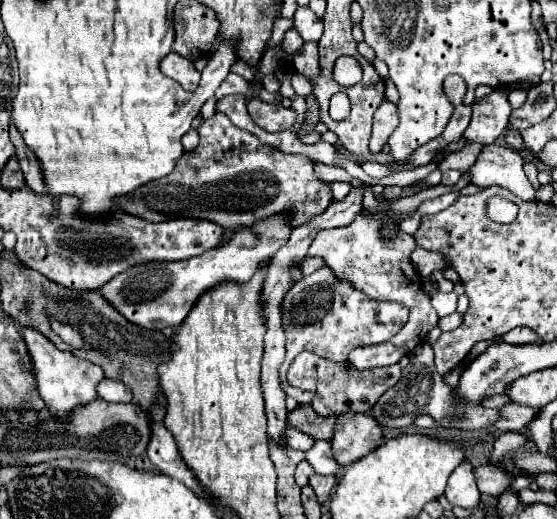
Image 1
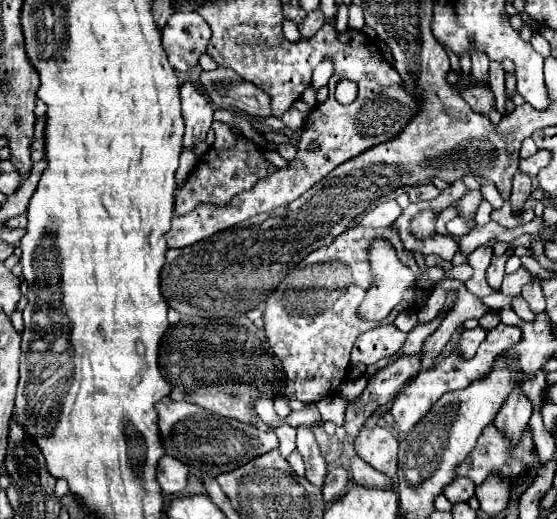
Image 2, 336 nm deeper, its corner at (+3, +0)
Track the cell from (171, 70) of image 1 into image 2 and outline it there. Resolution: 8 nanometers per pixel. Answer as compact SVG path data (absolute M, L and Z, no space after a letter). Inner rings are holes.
M185 82L181 86L181 104L183 104L183 118L185 118L183 146L193 148L195 144L205 140L207 130L211 128L213 106L209 104L207 96L199 90L195 82Z

